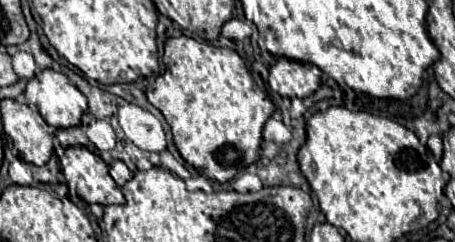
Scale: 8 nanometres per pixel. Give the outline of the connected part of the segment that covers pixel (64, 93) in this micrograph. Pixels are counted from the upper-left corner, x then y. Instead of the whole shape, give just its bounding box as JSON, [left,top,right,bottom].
[25,70,87,128]

